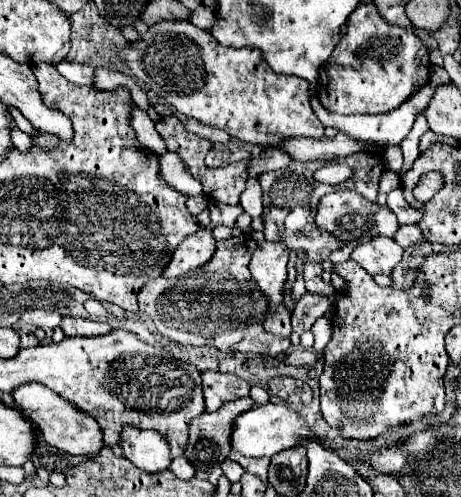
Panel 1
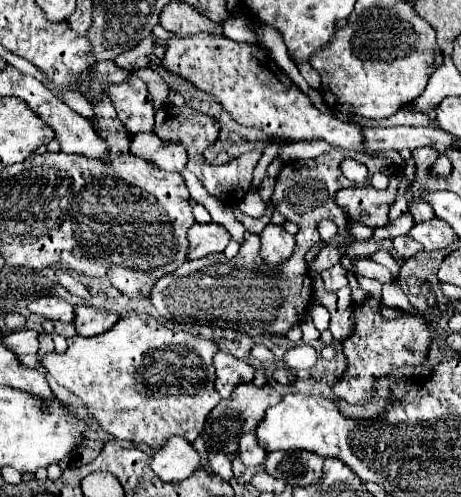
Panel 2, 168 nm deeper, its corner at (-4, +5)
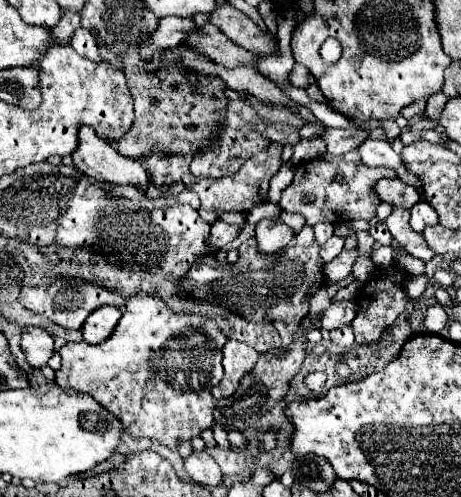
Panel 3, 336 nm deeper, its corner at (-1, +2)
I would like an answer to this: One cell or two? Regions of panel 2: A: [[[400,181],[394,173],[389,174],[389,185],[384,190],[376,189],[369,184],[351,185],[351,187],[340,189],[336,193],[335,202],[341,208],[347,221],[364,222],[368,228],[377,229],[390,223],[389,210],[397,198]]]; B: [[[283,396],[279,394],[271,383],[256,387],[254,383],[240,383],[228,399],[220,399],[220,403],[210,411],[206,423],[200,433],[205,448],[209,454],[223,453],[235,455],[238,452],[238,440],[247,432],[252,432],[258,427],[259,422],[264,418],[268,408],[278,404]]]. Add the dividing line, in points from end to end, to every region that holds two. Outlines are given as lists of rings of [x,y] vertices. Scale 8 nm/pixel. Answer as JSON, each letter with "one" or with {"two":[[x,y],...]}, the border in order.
{"A":"one","B":"one"}

